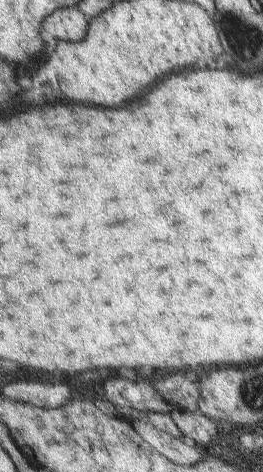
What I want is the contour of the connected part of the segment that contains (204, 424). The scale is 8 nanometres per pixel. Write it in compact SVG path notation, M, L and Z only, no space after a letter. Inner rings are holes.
M175 408L171 414L184 435L194 439L196 445L202 449L207 447L211 443L211 438L219 433L216 420L201 411L190 412Z

